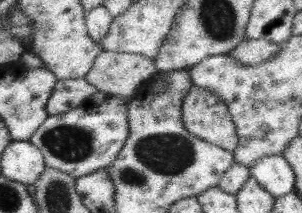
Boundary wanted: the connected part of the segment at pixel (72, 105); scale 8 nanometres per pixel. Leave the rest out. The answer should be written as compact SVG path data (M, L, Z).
M63 79L47 104L50 115L59 115L83 105L87 99L94 97L98 90L87 79Z

